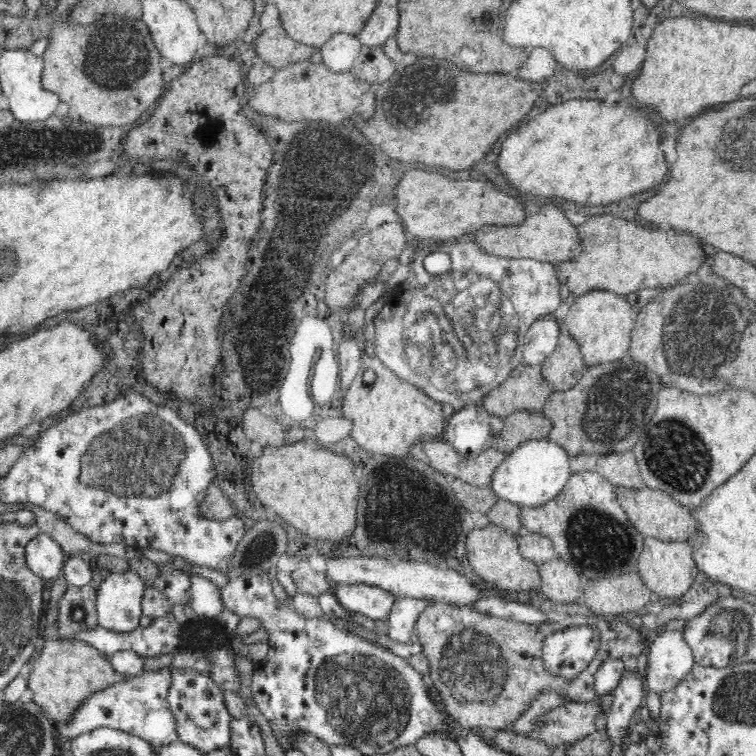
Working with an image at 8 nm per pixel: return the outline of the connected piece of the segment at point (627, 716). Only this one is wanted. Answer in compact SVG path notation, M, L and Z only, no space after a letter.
M626 668L612 690L614 699L606 728L615 743L627 738L628 728L634 723L632 716L646 696L644 680L645 675L638 668Z

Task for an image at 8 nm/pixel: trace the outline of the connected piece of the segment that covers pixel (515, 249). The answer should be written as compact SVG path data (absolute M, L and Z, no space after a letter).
M545 201L540 210L528 215L523 223L517 225L489 224L480 227L473 234L488 249L506 257L535 258L539 261L561 263L577 257L583 250L582 233L570 222L564 209L555 206L555 201Z

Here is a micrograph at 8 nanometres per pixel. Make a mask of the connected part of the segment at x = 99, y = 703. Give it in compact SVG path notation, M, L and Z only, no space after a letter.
M170 669L161 672L141 672L129 681L118 684L105 692L95 694L86 705L77 712L77 716L68 724L57 724L58 740L70 740L74 735L88 732L97 726L108 725L132 732L159 747L180 739L177 724L169 707L166 693L170 686Z

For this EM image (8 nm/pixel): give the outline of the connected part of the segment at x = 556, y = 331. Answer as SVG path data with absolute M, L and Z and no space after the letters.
M550 313L538 317L525 332L526 336L522 339L522 350L524 361L530 364L543 363L558 346L560 340L560 322L556 314Z

